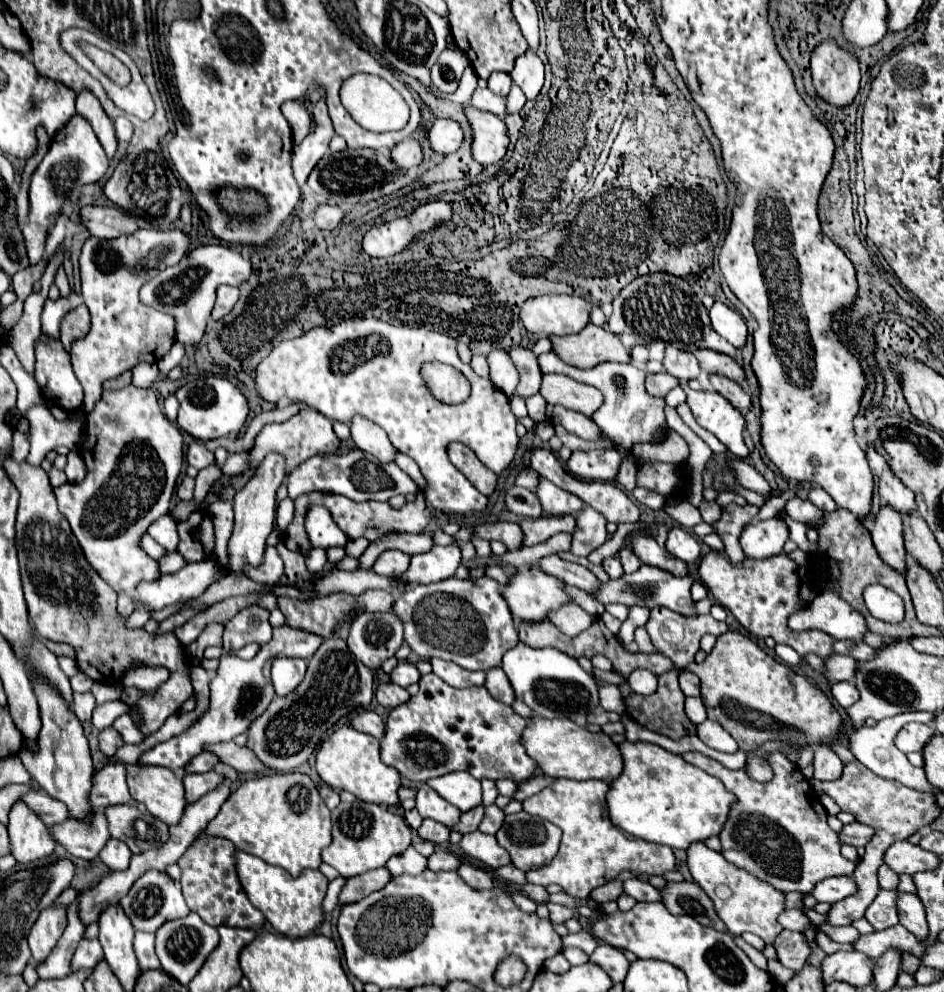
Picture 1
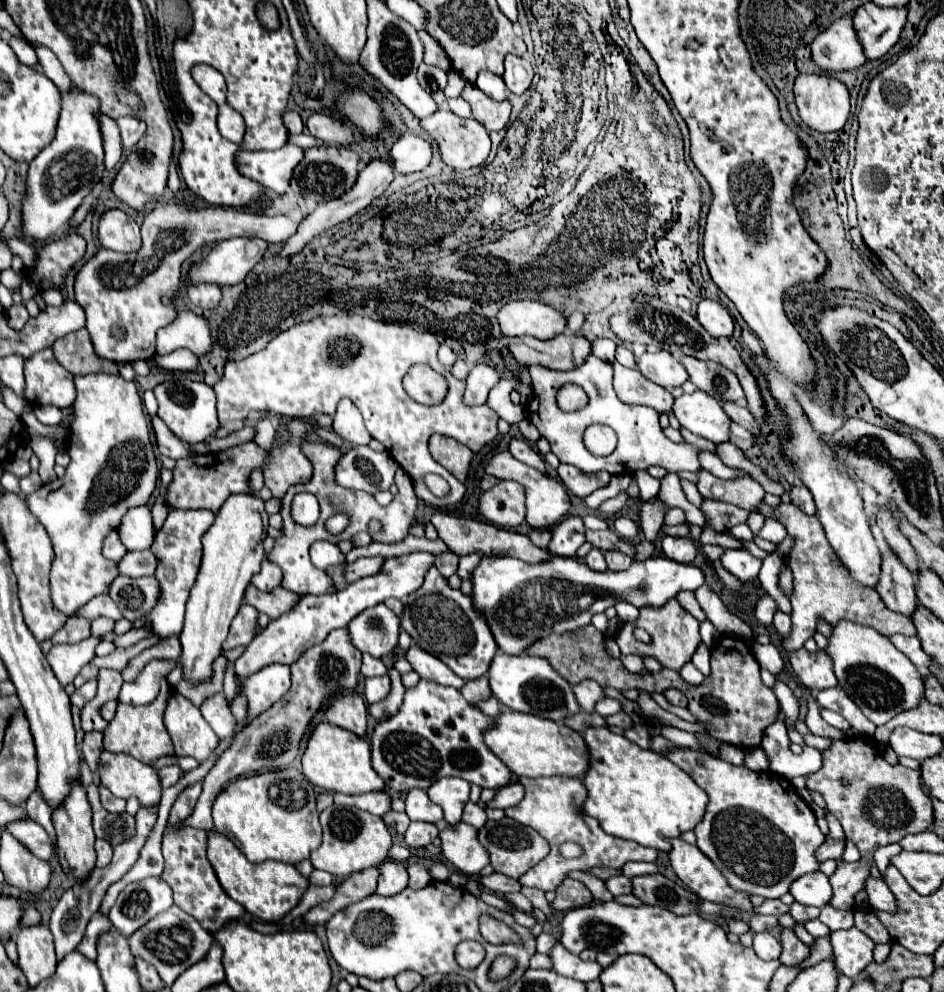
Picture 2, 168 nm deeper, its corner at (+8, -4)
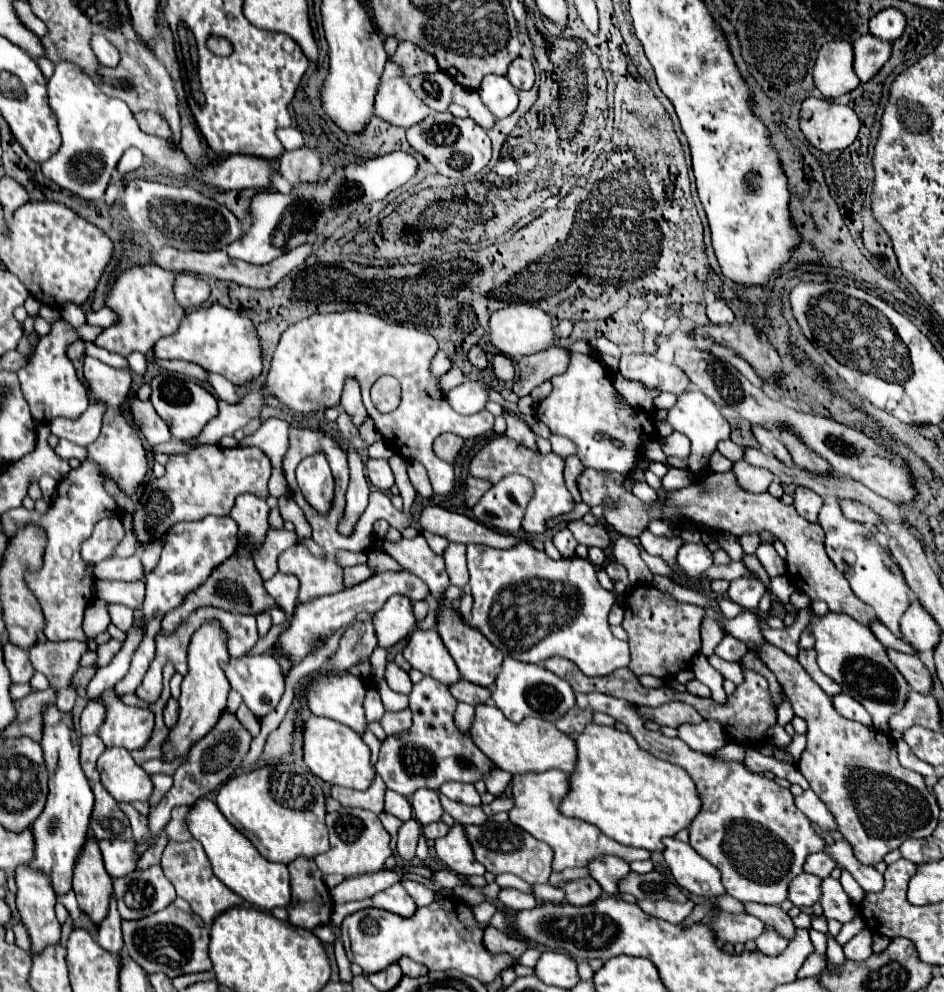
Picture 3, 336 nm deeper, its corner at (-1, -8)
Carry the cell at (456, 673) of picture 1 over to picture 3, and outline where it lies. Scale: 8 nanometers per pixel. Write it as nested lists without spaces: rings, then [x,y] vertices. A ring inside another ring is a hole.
[[[414,631],[406,649],[402,651],[406,661],[422,671],[424,675],[442,681],[444,685],[454,685],[460,681],[460,673],[444,649],[444,643],[436,637],[436,631]]]

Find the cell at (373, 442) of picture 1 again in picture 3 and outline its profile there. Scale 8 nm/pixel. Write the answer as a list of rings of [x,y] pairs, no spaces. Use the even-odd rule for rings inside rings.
[[[348,379],[346,381],[346,387],[344,387],[344,393],[342,393],[342,409],[344,413],[352,419],[354,427],[360,427],[366,419],[368,419],[368,413],[366,413],[366,407],[360,399],[360,389],[356,385],[356,381]]]

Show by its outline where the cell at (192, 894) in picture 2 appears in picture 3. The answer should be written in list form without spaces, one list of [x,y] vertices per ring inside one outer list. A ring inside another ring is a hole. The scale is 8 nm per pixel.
[[[190,839],[188,843],[176,843],[176,841],[170,841],[162,853],[162,871],[164,875],[168,877],[168,881],[174,885],[176,889],[176,895],[182,897],[184,901],[190,903],[192,911],[196,915],[202,917],[202,921],[206,925],[212,925],[214,919],[218,915],[222,915],[224,911],[232,909],[232,907],[238,907],[242,905],[242,897],[238,897],[236,893],[232,893],[222,881],[218,881],[218,877],[214,877],[212,873],[212,865],[200,845],[200,841],[196,839]]]

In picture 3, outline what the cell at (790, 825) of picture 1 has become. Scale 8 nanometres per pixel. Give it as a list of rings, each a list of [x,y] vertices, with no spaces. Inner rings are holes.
[[[578,693],[576,703],[580,709],[590,709],[592,713],[600,711],[614,717],[616,721],[626,723],[642,749],[688,771],[704,801],[702,811],[688,829],[690,845],[704,859],[718,867],[726,893],[742,903],[754,901],[780,905],[788,899],[788,885],[802,873],[808,853],[822,851],[826,845],[826,841],[812,829],[810,819],[796,807],[790,789],[784,789],[774,781],[746,771],[742,763],[722,763],[714,757],[690,749],[680,739],[668,739],[658,731],[650,733],[644,729],[646,719],[640,717],[636,709],[624,699],[604,693]]]

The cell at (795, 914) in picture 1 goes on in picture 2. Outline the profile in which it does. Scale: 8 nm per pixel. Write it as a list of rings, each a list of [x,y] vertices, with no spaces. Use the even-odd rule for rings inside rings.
[[[753,915],[751,921],[749,921],[749,929],[751,929],[753,933],[771,931],[773,927],[779,927],[777,917],[769,917],[769,915]]]

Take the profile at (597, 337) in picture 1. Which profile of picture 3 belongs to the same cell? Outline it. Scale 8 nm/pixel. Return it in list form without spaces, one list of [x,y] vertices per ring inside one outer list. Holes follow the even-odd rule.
[[[558,345],[548,347],[546,351],[526,355],[520,359],[520,379],[514,381],[514,393],[518,397],[528,395],[536,385],[560,375],[570,365],[570,351]]]

